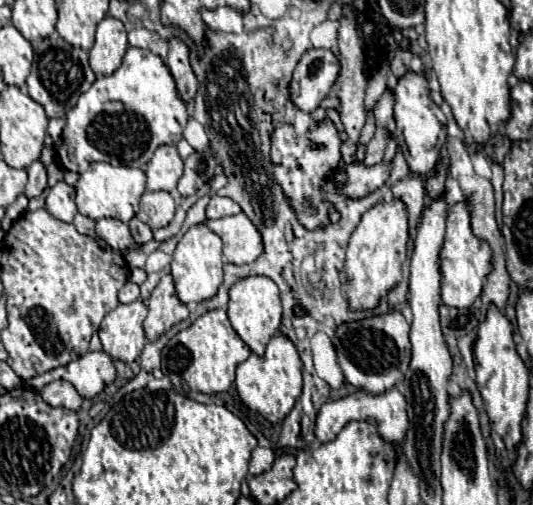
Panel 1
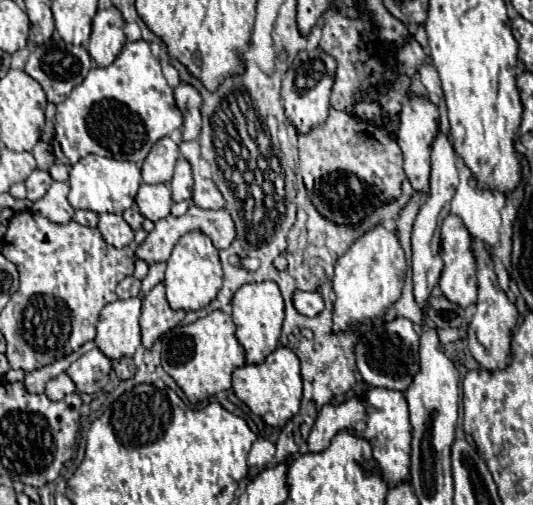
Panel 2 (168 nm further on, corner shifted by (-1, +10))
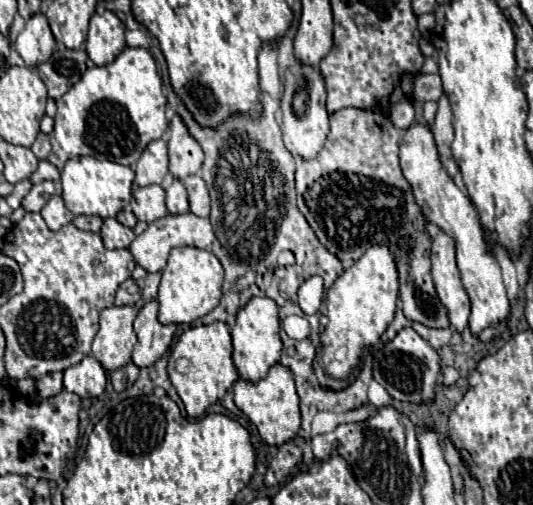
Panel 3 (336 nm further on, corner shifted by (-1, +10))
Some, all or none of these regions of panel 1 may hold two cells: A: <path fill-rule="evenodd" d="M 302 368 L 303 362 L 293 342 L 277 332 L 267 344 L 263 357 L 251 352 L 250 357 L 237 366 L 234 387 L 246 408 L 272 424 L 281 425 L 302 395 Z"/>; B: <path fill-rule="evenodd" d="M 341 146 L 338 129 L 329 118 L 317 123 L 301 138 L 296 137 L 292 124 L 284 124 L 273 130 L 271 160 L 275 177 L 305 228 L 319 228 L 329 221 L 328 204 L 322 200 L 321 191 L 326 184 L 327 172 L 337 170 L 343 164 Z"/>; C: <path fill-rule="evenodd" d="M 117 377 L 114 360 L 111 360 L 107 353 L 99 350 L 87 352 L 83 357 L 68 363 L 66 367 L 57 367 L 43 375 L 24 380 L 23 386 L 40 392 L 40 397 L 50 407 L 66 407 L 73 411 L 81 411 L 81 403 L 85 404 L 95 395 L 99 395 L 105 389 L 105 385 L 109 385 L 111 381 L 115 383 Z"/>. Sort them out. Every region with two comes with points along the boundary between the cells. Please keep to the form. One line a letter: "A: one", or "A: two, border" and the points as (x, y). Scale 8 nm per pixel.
A: one
B: one
C: two, border (39, 391), (55, 379), (64, 379), (86, 401)

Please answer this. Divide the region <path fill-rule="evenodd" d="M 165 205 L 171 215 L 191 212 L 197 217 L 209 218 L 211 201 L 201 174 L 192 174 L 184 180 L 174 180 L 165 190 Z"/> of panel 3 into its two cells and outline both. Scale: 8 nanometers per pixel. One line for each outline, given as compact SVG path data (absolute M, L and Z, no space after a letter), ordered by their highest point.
M201 174L185 177L183 185L188 194L189 212L197 217L209 218L211 201L206 182L202 180Z
M176 179L165 190L165 205L168 214L181 215L189 212L188 194L183 180Z

